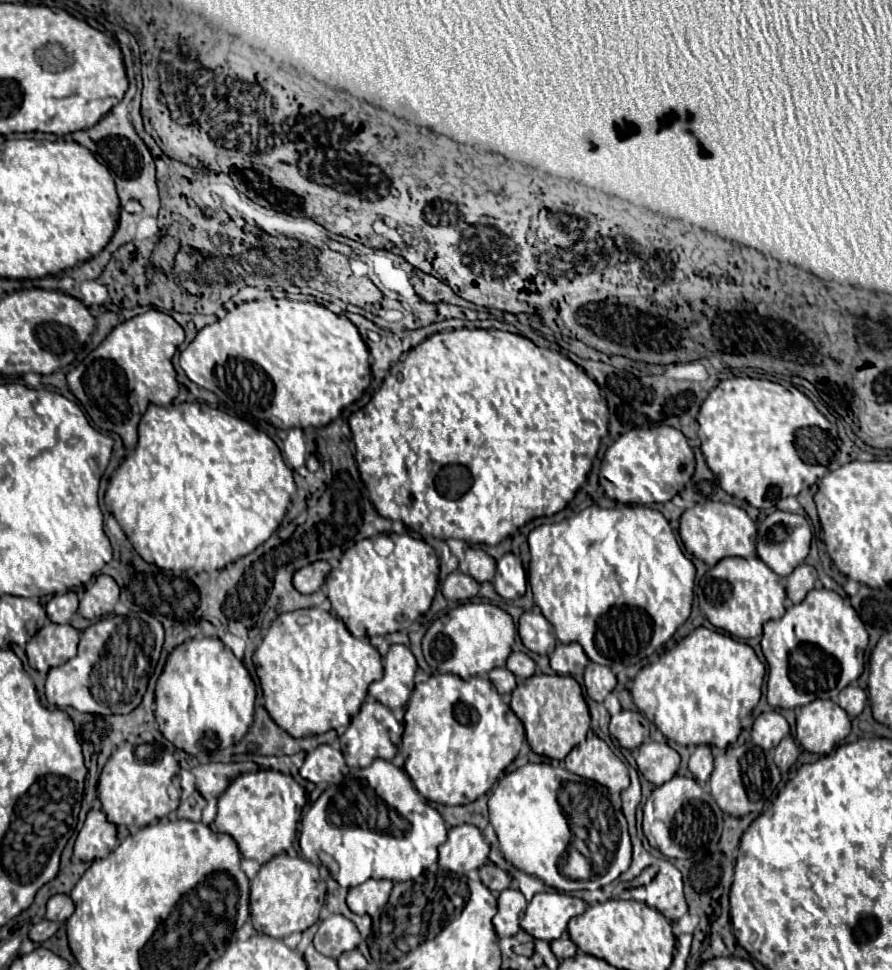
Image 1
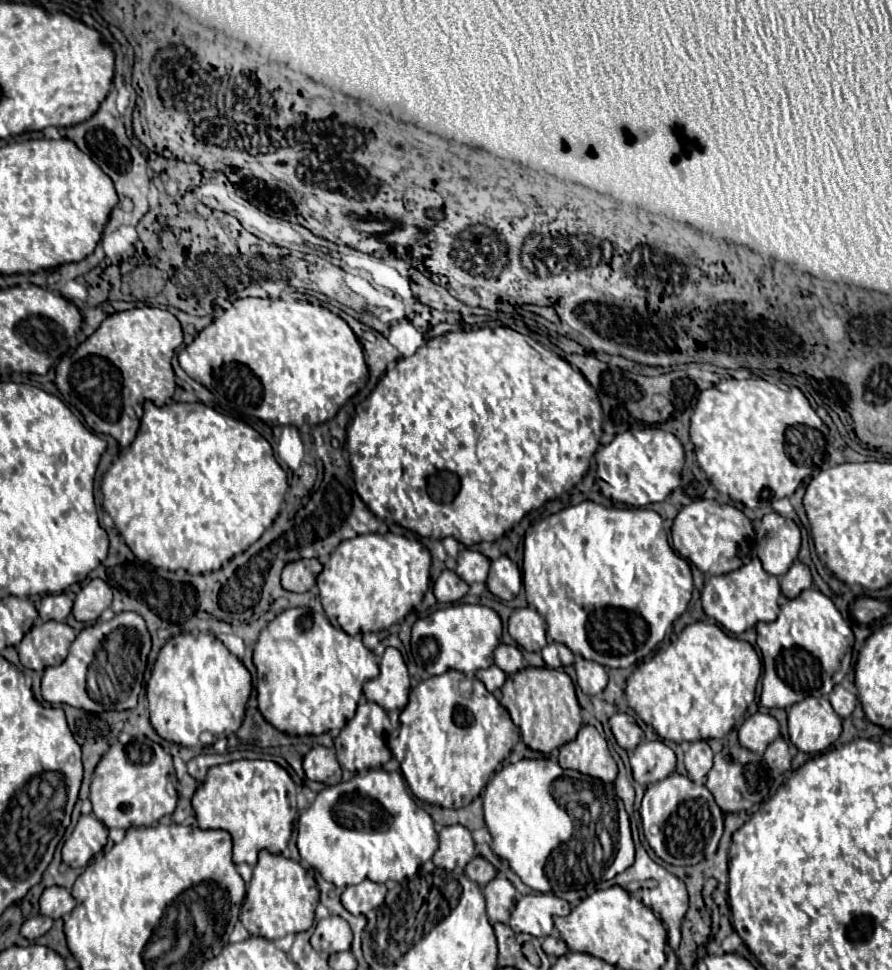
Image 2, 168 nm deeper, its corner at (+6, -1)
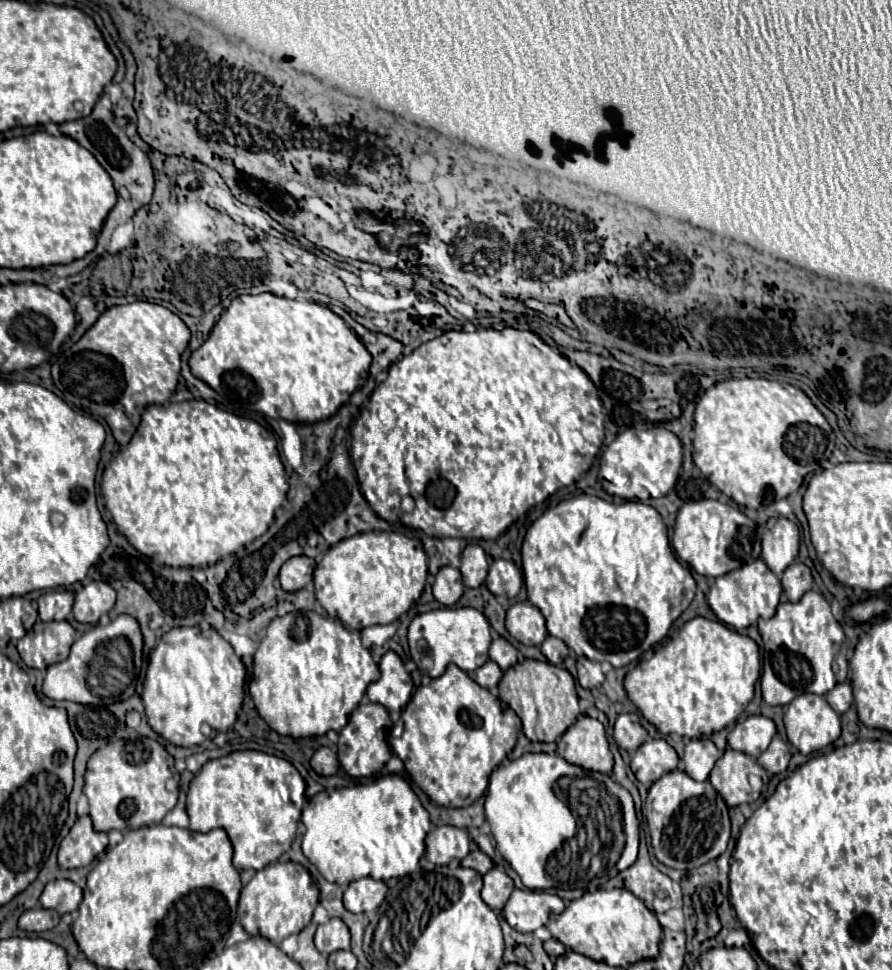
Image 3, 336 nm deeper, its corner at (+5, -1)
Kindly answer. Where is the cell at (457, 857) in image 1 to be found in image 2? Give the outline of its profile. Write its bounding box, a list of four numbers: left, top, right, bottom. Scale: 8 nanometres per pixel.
[433,825,475,869]

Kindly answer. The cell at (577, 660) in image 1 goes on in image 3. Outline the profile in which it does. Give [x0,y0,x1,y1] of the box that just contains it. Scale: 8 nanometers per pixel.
[540,637,568,665]

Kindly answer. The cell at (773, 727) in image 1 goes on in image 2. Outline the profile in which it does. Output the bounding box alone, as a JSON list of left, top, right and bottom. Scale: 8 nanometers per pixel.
[739,713,779,753]

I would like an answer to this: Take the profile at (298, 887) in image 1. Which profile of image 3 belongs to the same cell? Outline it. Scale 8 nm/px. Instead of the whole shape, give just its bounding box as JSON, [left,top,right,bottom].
[238,863,318,943]

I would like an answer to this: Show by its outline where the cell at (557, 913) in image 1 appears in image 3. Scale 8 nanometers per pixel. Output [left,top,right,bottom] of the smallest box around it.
[502,889,564,933]

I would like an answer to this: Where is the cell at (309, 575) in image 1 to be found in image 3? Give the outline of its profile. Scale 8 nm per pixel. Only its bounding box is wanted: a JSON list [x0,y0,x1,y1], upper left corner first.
[280,555,316,591]

